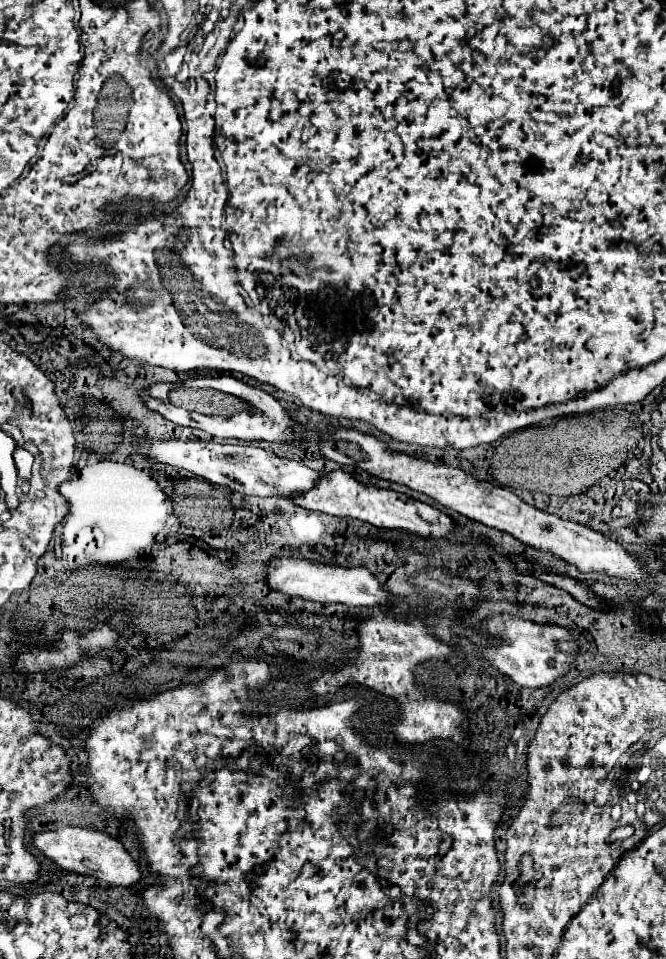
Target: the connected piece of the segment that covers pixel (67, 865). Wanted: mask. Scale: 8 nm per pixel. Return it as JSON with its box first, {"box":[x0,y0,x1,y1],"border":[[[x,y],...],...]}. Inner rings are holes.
{"box":[33,827,141,887],"border":[[[63,827],[53,831],[39,831],[33,833],[33,845],[51,859],[57,867],[73,873],[83,873],[97,877],[109,885],[123,885],[129,887],[135,881],[139,881],[141,873],[137,863],[129,857],[129,853],[123,849],[123,845],[117,839],[111,839],[103,833],[81,829],[81,827]]]}

